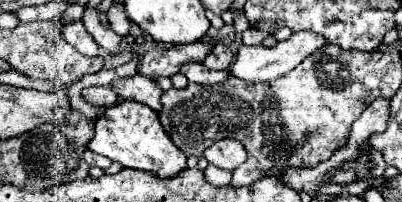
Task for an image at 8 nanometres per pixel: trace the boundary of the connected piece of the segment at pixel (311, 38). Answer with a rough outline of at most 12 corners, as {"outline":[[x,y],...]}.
{"outline":[[294,32],[274,48],[242,44],[232,74],[268,82],[328,40],[318,32]]}

